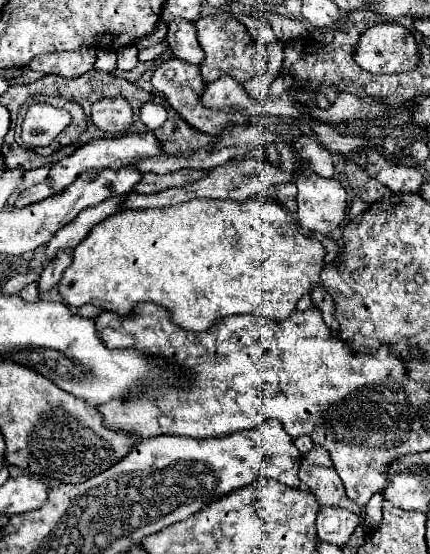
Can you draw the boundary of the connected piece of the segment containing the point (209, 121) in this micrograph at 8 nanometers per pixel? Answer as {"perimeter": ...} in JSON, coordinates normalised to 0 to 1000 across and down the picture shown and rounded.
{"perimeter":[[[398,103],[388,110],[374,114],[374,121],[365,121],[351,135],[351,153],[384,171],[384,179],[393,182],[393,190],[435,218],[444,222],[453,233],[472,236],[472,240],[486,240],[486,244],[505,244],[514,240],[523,229],[533,226],[570,226],[579,215],[565,211],[565,204],[547,204],[547,199],[505,199],[505,197],[481,197],[472,190],[463,190],[463,171],[472,168],[472,143],[463,135],[463,121],[458,117],[444,117],[426,106],[412,106],[412,103]]]}

